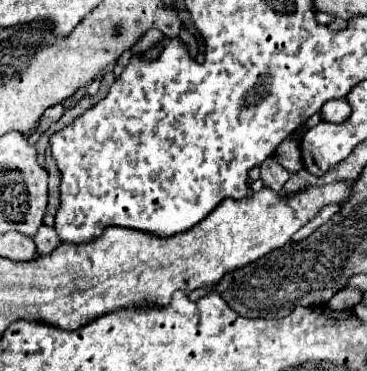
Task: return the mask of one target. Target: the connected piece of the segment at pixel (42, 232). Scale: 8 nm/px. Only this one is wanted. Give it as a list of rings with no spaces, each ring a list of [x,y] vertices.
[[[42,225],[38,229],[38,235],[34,237],[34,243],[36,243],[40,255],[50,255],[50,251],[54,251],[62,241],[60,241],[60,237],[56,235],[56,231],[52,227]]]

